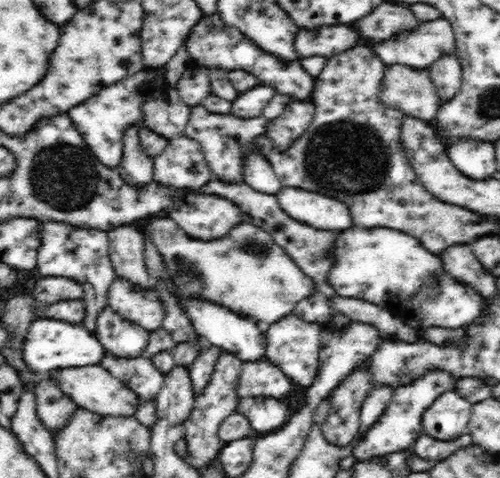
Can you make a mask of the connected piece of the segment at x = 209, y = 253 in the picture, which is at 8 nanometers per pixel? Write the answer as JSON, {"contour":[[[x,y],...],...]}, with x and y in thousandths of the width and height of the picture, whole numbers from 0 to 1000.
{"contour":[[[334,448],[316,450],[298,469],[298,502],[322,529],[332,573],[352,582],[360,619],[376,615],[424,628],[478,661],[496,661],[502,669],[514,665],[514,674],[542,680],[564,669],[574,657],[584,655],[594,634],[632,611],[622,579],[590,552],[590,546],[570,529],[570,521],[546,504],[542,490],[498,467],[472,469],[470,477],[442,500],[404,506],[380,496],[344,454]]]}

